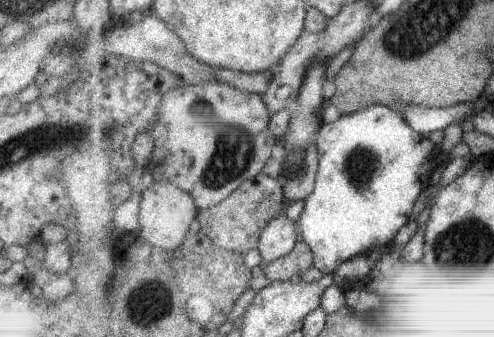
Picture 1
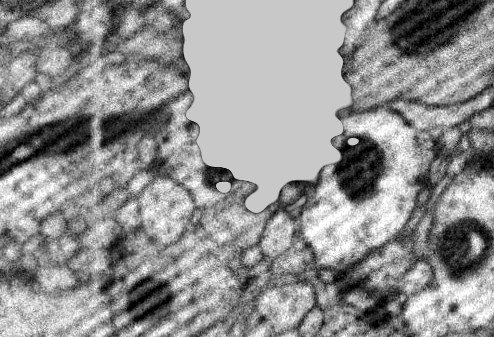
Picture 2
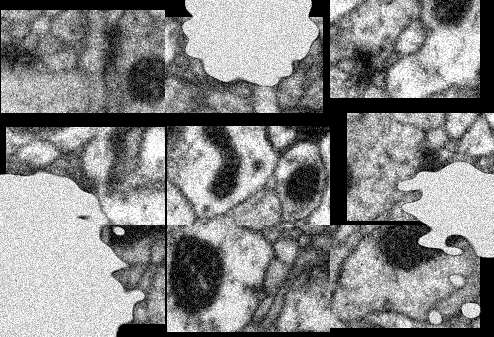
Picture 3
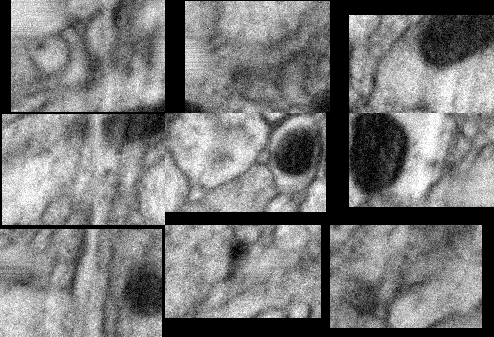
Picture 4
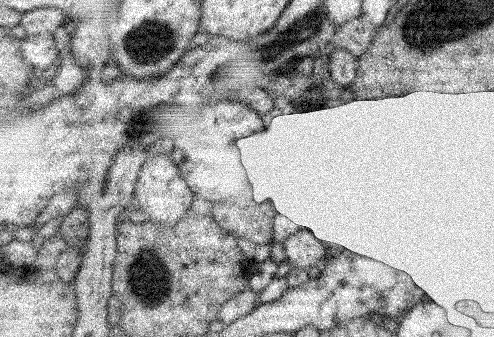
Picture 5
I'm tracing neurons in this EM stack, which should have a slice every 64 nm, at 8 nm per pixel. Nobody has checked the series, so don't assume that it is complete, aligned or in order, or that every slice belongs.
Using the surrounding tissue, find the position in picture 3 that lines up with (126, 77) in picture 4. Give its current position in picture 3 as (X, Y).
(122, 205)

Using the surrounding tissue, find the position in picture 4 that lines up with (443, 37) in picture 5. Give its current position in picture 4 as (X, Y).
(462, 51)

